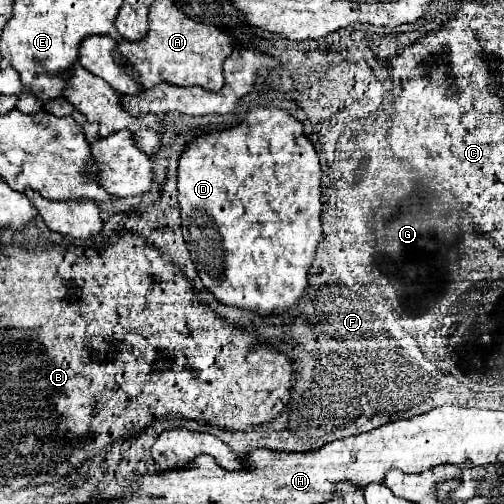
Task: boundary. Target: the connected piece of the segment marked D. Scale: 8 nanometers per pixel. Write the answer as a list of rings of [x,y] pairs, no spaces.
[[[255,107],[247,113],[245,121],[217,133],[207,133],[199,135],[193,141],[189,141],[179,157],[179,167],[177,167],[177,199],[181,207],[181,231],[183,239],[187,243],[187,249],[191,253],[191,259],[199,271],[201,281],[205,287],[225,305],[233,307],[243,307],[243,309],[253,309],[259,313],[283,313],[291,305],[295,305],[297,299],[301,299],[307,291],[307,271],[315,259],[317,243],[321,239],[321,167],[319,167],[319,157],[311,141],[303,135],[303,125],[285,109],[279,107]]]

